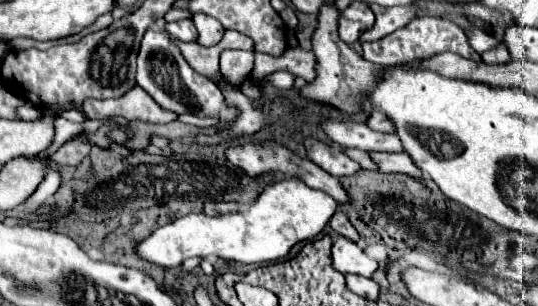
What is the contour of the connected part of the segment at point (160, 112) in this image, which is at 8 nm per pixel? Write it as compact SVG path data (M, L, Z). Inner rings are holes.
M135 86L133 90L129 90L125 96L117 98L117 100L85 100L81 106L73 104L73 106L51 106L49 110L53 114L63 114L67 110L83 110L91 120L99 120L105 116L123 116L127 120L143 120L143 122L171 122L177 118L177 114L171 114L169 110L163 110L161 106L157 106L157 102L153 102L153 98L149 98L149 94L145 90L141 90L141 86Z

